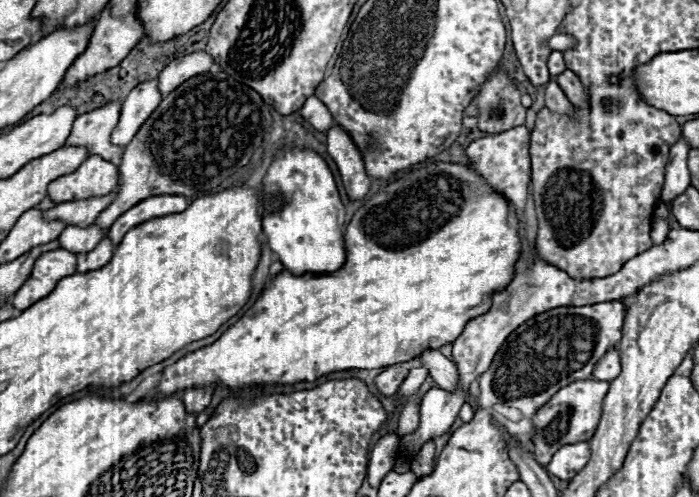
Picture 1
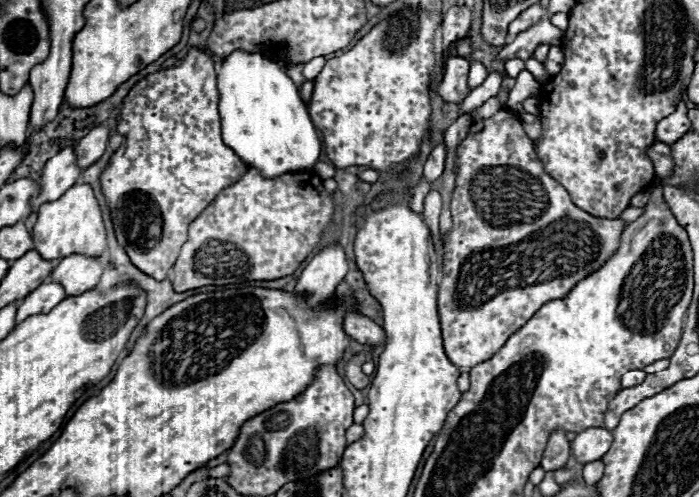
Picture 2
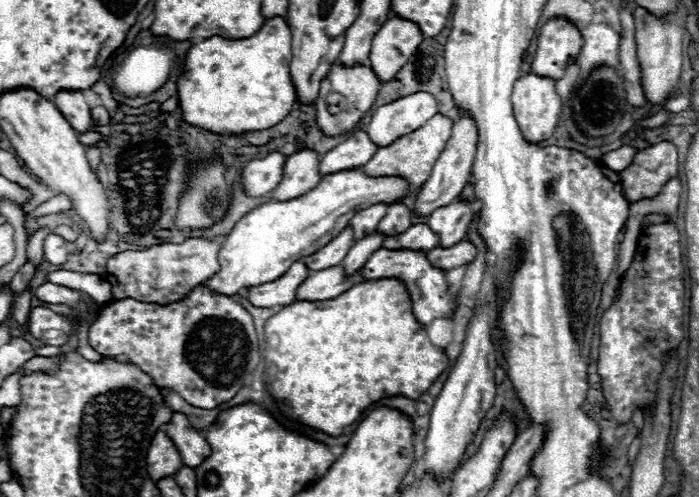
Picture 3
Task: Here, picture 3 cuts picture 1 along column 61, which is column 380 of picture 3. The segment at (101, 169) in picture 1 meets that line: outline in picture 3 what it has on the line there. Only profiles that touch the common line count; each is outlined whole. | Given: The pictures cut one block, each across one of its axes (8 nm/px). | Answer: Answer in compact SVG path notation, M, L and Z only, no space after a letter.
M344 170L324 176L316 188L300 198L262 204L248 212L226 236L218 252L220 270L206 282L206 286L214 292L232 296L238 294L244 286L260 286L264 282L272 282L280 278L280 274L284 274L296 260L314 254L334 236L338 236L348 226L352 214L366 210L376 202L392 204L406 192L408 186L402 178L368 178L360 170Z

